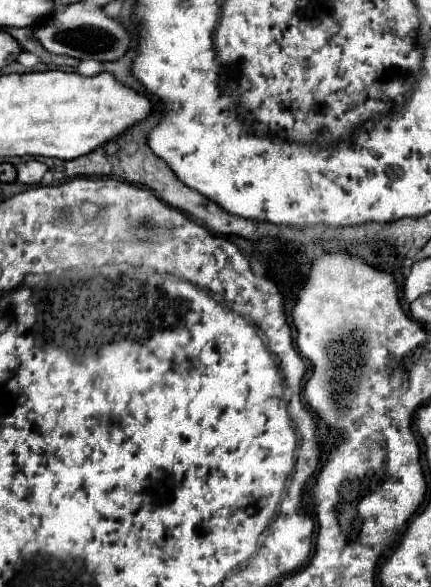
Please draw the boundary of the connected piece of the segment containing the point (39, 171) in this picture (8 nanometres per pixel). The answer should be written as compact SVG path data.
M36 159L18 163L16 169L18 169L18 181L20 183L26 183L26 185L38 185L42 181L44 173L48 171L48 167L44 163L36 161Z

